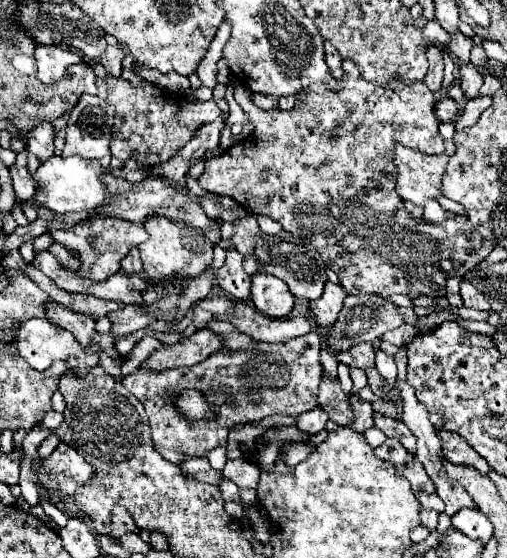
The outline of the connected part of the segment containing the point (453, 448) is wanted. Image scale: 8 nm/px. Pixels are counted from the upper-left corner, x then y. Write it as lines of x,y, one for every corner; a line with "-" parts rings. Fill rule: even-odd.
438,431
438,433
442,437
444,455
450,463
474,467
480,475
490,473
490,467
488,467
486,459
482,459
474,449
470,449
470,445
466,445
466,441
462,437
458,437
458,433
448,433
448,431

